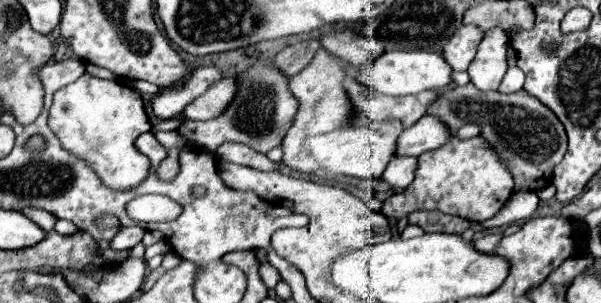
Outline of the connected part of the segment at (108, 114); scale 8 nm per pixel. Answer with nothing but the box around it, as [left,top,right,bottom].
[48,73,152,191]

